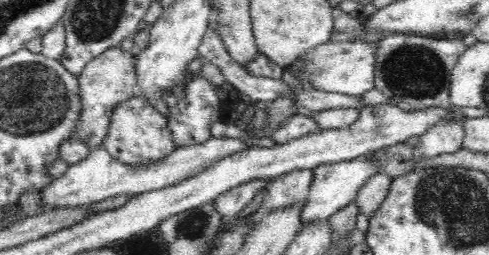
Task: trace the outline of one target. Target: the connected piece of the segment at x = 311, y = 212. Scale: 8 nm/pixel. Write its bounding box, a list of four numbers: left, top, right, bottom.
[297,150,385,233]

